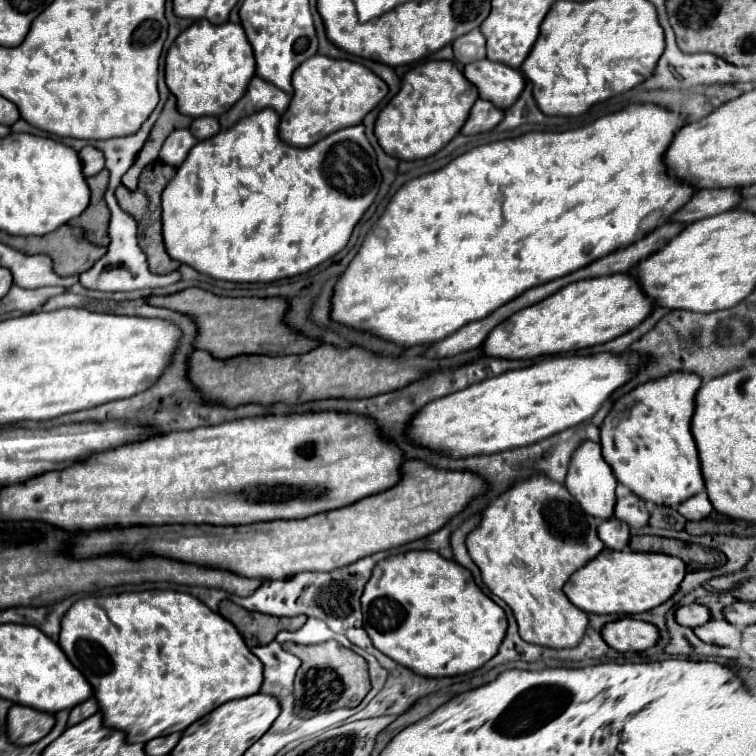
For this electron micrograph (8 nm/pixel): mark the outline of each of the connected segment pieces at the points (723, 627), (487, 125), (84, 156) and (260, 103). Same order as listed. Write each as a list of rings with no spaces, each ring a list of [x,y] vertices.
[[[708,620],[706,624],[694,628],[694,634],[702,642],[708,642],[708,644],[732,646],[732,648],[738,648],[740,646],[740,630],[734,628],[726,620]]]
[[[476,100],[476,104],[470,110],[470,116],[466,120],[466,124],[462,126],[460,134],[482,134],[492,130],[500,120],[502,120],[504,112],[498,110],[494,104],[486,102],[486,100]]]
[[[86,146],[78,152],[80,160],[82,160],[82,172],[84,176],[94,176],[104,168],[104,156],[100,150],[96,150],[94,146]]]
[[[254,76],[248,84],[246,94],[226,114],[220,116],[220,126],[230,128],[240,118],[250,116],[262,108],[274,108],[278,114],[282,114],[288,108],[288,104],[290,104],[290,96],[286,92],[282,92],[274,84]]]

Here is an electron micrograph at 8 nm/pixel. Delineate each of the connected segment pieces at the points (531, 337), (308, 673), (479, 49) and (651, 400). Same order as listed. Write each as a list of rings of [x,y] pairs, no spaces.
[[[612,274],[572,282],[542,302],[528,306],[510,316],[506,322],[498,324],[482,342],[482,354],[488,358],[528,360],[536,356],[552,356],[592,348],[632,330],[650,314],[652,308],[652,302],[628,274]]]
[[[328,640],[314,646],[284,642],[282,648],[302,660],[302,666],[298,668],[294,680],[294,712],[300,718],[310,718],[336,708],[354,708],[370,692],[366,660],[356,652],[344,648],[336,640]]]
[[[478,28],[468,32],[466,36],[460,36],[452,44],[454,58],[462,64],[470,64],[474,60],[482,60],[486,56],[486,40]]]
[[[672,372],[670,376],[650,380],[628,392],[632,402],[626,410],[612,408],[602,424],[602,456],[610,464],[616,480],[644,500],[664,506],[678,506],[682,500],[704,490],[696,442],[690,420],[694,414],[694,396],[700,388],[700,376],[694,372]]]

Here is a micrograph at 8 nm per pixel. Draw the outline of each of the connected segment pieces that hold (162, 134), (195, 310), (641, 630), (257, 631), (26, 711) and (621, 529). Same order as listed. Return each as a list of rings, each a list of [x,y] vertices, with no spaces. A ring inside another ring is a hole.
[[[170,94],[156,124],[154,124],[154,128],[152,128],[152,132],[150,132],[150,136],[148,136],[148,140],[146,140],[146,144],[144,144],[144,148],[142,148],[142,152],[138,152],[138,158],[130,166],[130,172],[126,172],[122,176],[122,184],[128,190],[136,190],[138,176],[140,176],[142,168],[158,158],[158,152],[160,152],[164,140],[168,138],[168,134],[176,128],[188,128],[190,122],[192,122],[190,116],[184,116],[176,110],[176,98]]]
[[[186,288],[168,296],[148,296],[146,302],[150,306],[160,306],[190,316],[198,330],[192,346],[196,350],[206,350],[220,360],[252,352],[268,356],[302,354],[318,346],[316,340],[298,336],[284,326],[282,318],[286,312],[286,300],[282,298],[222,298],[202,288]]]
[[[620,618],[608,622],[602,628],[602,638],[610,648],[618,652],[642,652],[656,644],[658,630],[656,626],[642,620]]]
[[[222,600],[218,612],[238,628],[238,632],[244,636],[244,640],[250,648],[270,644],[278,632],[282,632],[282,630],[294,632],[294,630],[302,628],[306,622],[306,616],[276,618],[276,616],[266,616],[260,612],[250,612],[250,610],[244,610],[242,606],[234,604],[232,600]]]
[[[12,704],[8,708],[8,734],[10,742],[16,746],[28,746],[44,738],[56,724],[54,714],[38,712],[34,708],[26,708],[20,704]],[[12,724],[12,734],[10,734]]]
[[[610,518],[610,520],[604,520],[600,522],[598,526],[598,536],[602,538],[602,542],[608,546],[608,548],[614,548],[614,550],[622,550],[628,546],[628,540],[630,540],[630,528],[626,524],[622,524],[618,518]]]

